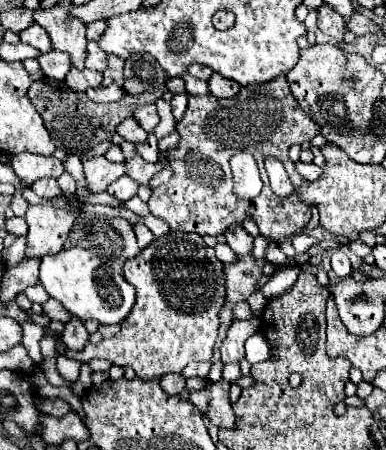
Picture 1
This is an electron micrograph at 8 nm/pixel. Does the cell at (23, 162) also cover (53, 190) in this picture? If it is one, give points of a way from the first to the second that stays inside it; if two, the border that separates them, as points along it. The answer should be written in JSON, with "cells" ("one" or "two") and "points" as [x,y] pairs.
{"cells":"two","points":[[30,186],[32,186],[32,183],[35,183],[38,179],[57,179]]}

